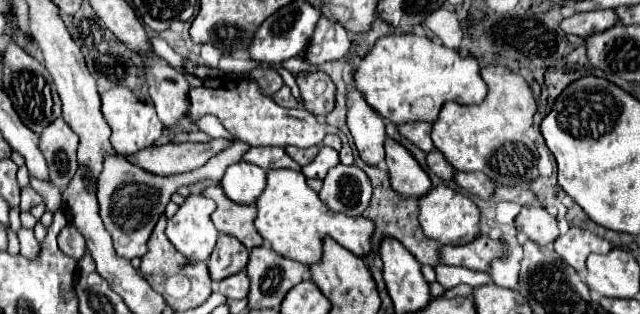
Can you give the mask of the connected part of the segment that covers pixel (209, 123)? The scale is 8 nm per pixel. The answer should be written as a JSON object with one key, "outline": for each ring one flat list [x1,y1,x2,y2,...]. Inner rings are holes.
{"outline":[[205,117,205,119,199,119,197,121,197,127,201,129,201,131,205,131,207,135,211,135,211,137,221,137,221,139,229,139,229,141,235,141,235,137,217,121,217,117]]}

